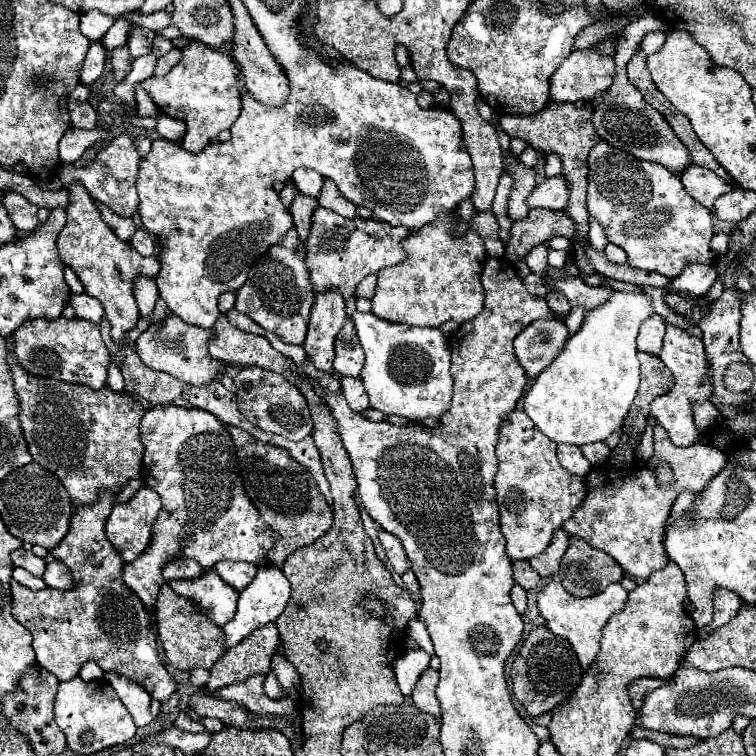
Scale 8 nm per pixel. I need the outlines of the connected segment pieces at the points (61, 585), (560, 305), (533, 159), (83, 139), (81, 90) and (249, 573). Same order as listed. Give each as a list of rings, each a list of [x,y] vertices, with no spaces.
[[[50,560],[46,564],[46,572],[42,578],[50,588],[56,588],[56,590],[70,590],[72,588],[72,574],[68,572],[68,568],[60,560]]]
[[[548,290],[546,302],[548,302],[548,308],[550,308],[556,316],[560,316],[560,318],[566,318],[566,316],[570,314],[570,304],[568,304],[568,300],[564,298],[564,294],[554,292],[554,290]]]
[[[528,146],[520,156],[520,162],[524,164],[524,166],[530,166],[530,168],[534,168],[536,164],[538,164],[538,150],[536,148],[532,148],[532,146]]]
[[[70,128],[60,140],[60,160],[76,162],[88,146],[92,146],[94,142],[102,142],[102,140],[106,140],[106,136],[100,128],[94,128],[94,130]]]
[[[78,84],[70,94],[70,100],[73,102],[85,102],[92,92],[93,85]]]
[[[222,560],[216,562],[214,570],[220,574],[220,578],[230,584],[234,590],[244,590],[244,586],[248,586],[248,582],[252,582],[252,578],[256,576],[258,566],[248,564],[248,562],[234,562],[234,560]]]

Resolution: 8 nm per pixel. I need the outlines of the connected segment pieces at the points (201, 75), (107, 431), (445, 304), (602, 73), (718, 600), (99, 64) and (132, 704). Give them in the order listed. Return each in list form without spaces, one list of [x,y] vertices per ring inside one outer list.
[[[200,42],[184,46],[180,62],[160,82],[142,82],[142,86],[164,114],[188,124],[190,133],[182,140],[182,146],[188,152],[200,152],[240,116],[240,96],[236,100],[236,92],[240,94],[238,64],[210,46],[200,46]]]
[[[8,336],[8,368],[14,378],[14,390],[20,400],[20,426],[24,440],[28,444],[28,452],[32,454],[34,462],[38,462],[42,468],[50,470],[60,478],[64,488],[68,490],[72,502],[76,506],[92,504],[98,500],[98,490],[100,488],[110,488],[110,490],[122,490],[132,478],[140,476],[142,470],[142,454],[144,446],[140,442],[140,420],[144,416],[144,408],[132,400],[128,394],[120,394],[104,386],[102,390],[92,390],[88,386],[80,384],[68,384],[52,378],[36,378],[20,364],[16,362],[16,354],[12,354],[12,338]]]
[[[454,210],[438,216],[432,224],[416,230],[404,240],[408,258],[396,266],[378,272],[378,286],[372,298],[372,314],[408,326],[430,326],[454,320],[458,324],[476,318],[484,308],[484,288],[480,284],[482,264],[486,260],[484,238],[498,238],[498,220],[494,214],[478,212],[472,218],[472,226],[464,238],[452,234]]]
[[[596,48],[574,50],[570,54],[570,58],[550,78],[550,94],[552,94],[552,100],[556,100],[556,102],[592,100],[596,94],[604,92],[612,84],[614,74],[616,74],[616,66],[614,66],[614,56],[612,54],[602,54]]]
[[[719,588],[714,593],[713,605],[714,620],[712,620],[712,624],[708,624],[708,626],[704,626],[700,630],[700,638],[706,638],[716,628],[720,628],[726,622],[730,622],[738,614],[738,610],[742,606],[742,598],[736,592],[732,592],[732,590]]]
[[[92,42],[90,50],[86,54],[84,66],[82,66],[82,74],[80,74],[84,84],[90,84],[90,82],[98,80],[98,76],[104,72],[106,58],[108,58],[108,50],[102,46],[102,42]]]
[[[104,672],[104,678],[116,690],[122,704],[132,714],[136,726],[142,728],[142,726],[148,726],[154,720],[154,716],[150,714],[150,700],[152,698],[140,684],[132,682],[130,678],[124,678],[122,674],[116,674],[116,672]]]

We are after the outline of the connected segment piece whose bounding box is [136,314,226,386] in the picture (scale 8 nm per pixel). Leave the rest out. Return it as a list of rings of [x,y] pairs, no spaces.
[[[170,314],[156,328],[148,328],[144,334],[140,334],[140,338],[136,340],[136,352],[146,366],[168,372],[188,384],[204,386],[218,372],[222,372],[222,368],[226,368],[222,362],[216,362],[214,358],[210,358],[208,346],[206,346],[210,338],[212,338],[212,330],[200,330],[198,326],[188,326],[180,322],[180,318],[174,318],[174,314]]]

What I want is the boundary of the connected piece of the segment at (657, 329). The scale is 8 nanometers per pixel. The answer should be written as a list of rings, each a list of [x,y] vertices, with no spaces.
[[[652,314],[652,316],[640,326],[638,350],[648,352],[648,354],[652,354],[652,356],[658,356],[660,350],[662,350],[664,330],[666,330],[666,322],[664,322],[658,314]]]

